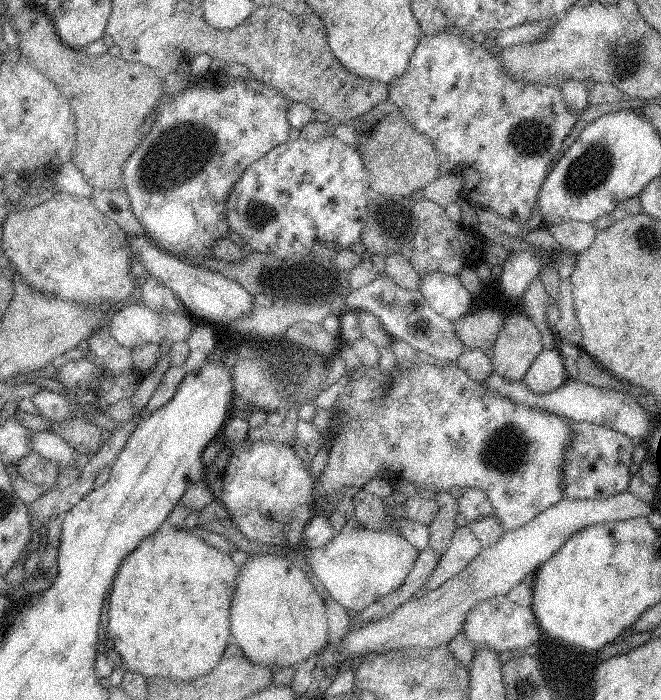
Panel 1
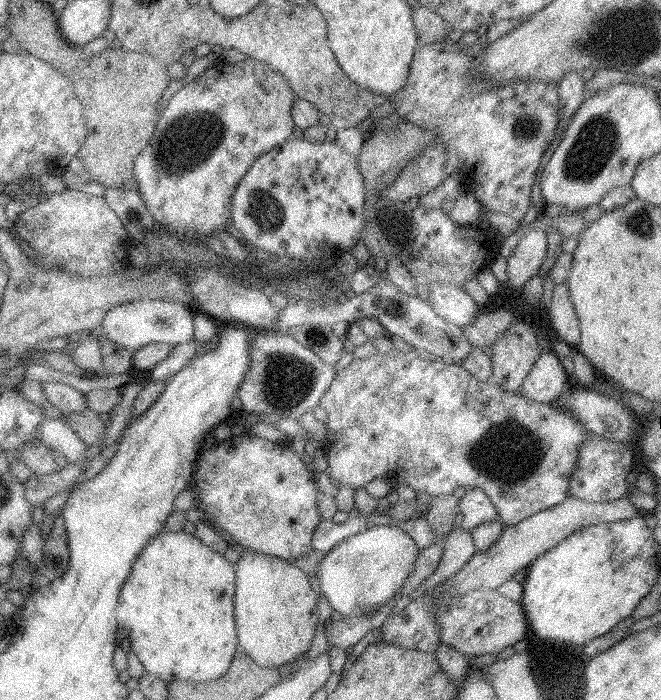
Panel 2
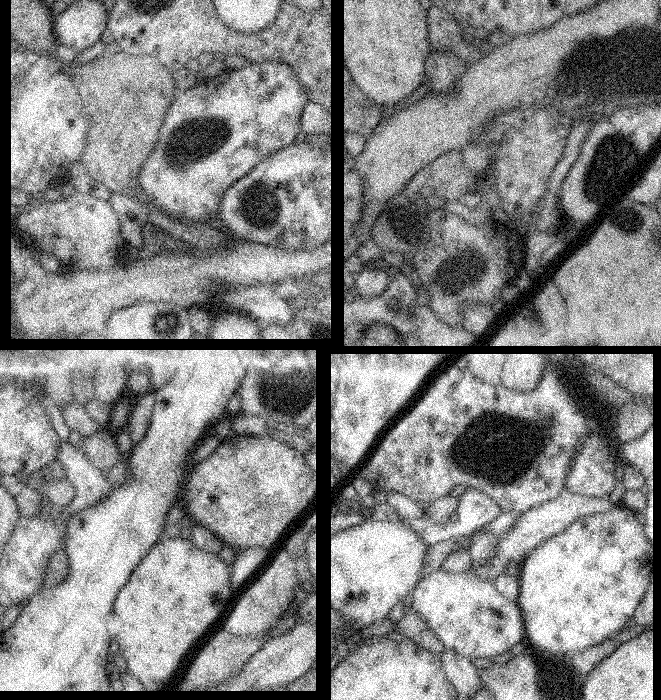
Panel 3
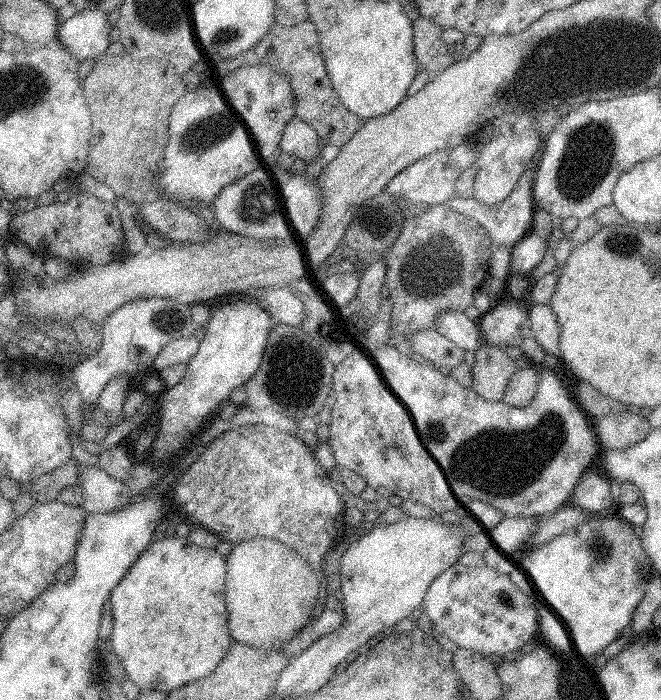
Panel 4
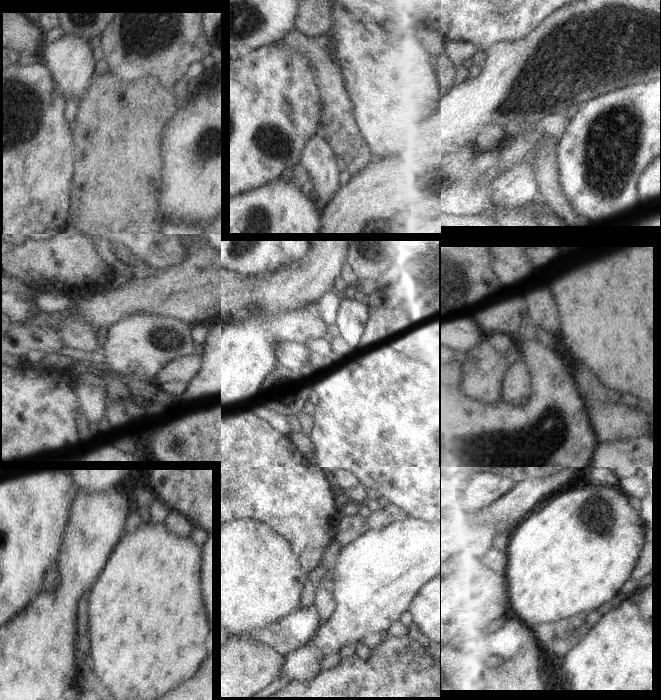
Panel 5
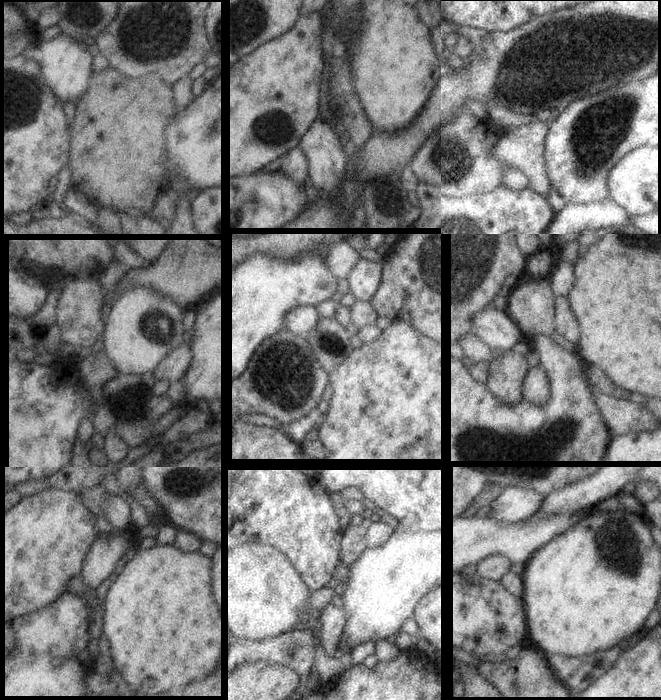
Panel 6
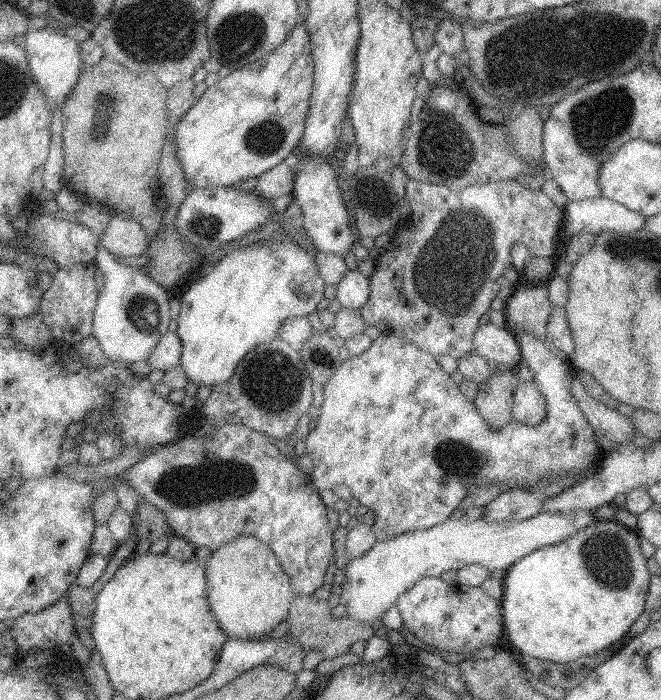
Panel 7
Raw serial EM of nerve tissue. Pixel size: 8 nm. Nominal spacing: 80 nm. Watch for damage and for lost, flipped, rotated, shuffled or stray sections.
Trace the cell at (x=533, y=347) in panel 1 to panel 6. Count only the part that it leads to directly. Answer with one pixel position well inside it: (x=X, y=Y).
(x=505, y=375)

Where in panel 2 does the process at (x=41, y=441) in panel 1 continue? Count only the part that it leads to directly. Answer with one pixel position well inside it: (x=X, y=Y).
(x=56, y=433)

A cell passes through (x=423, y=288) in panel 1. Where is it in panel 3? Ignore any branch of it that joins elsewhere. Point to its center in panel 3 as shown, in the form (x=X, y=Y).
(x=480, y=320)

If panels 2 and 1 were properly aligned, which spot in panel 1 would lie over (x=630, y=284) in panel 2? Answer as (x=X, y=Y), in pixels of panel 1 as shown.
(x=630, y=291)

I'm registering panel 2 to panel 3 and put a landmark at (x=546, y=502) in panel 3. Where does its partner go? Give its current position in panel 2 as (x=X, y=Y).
(x=555, y=508)

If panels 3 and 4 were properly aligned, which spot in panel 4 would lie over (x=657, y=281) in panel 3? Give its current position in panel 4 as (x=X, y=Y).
(x=653, y=300)

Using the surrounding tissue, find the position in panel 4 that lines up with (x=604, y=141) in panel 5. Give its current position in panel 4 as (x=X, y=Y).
(x=582, y=145)

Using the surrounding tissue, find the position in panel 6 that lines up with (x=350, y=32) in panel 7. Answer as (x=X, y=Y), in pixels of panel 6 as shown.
(x=362, y=29)

